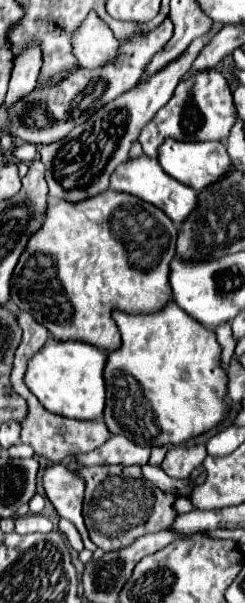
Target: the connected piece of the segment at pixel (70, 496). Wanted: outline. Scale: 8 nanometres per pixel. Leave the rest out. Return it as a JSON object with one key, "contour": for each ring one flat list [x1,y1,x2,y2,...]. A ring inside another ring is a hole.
{"contour":[[51,464,43,470,43,488,49,502,59,512,59,516,67,518,69,522,77,526,85,548,95,552,97,546,89,540,89,534,83,524,83,516,81,516,85,480,75,470,67,468,65,464]]}

